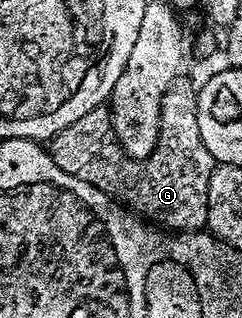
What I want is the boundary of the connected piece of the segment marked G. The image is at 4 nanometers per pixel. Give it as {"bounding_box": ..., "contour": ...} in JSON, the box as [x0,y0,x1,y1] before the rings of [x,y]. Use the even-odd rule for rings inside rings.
{"bounding_box":[50,107,218,233],"contour":[[[101,107],[74,119],[70,127],[51,138],[50,156],[66,175],[101,189],[131,212],[165,225],[168,231],[194,233],[207,226],[210,175],[218,162],[202,143],[198,113],[160,113],[160,134],[154,151],[145,161],[135,161],[116,144],[109,110]]]}

